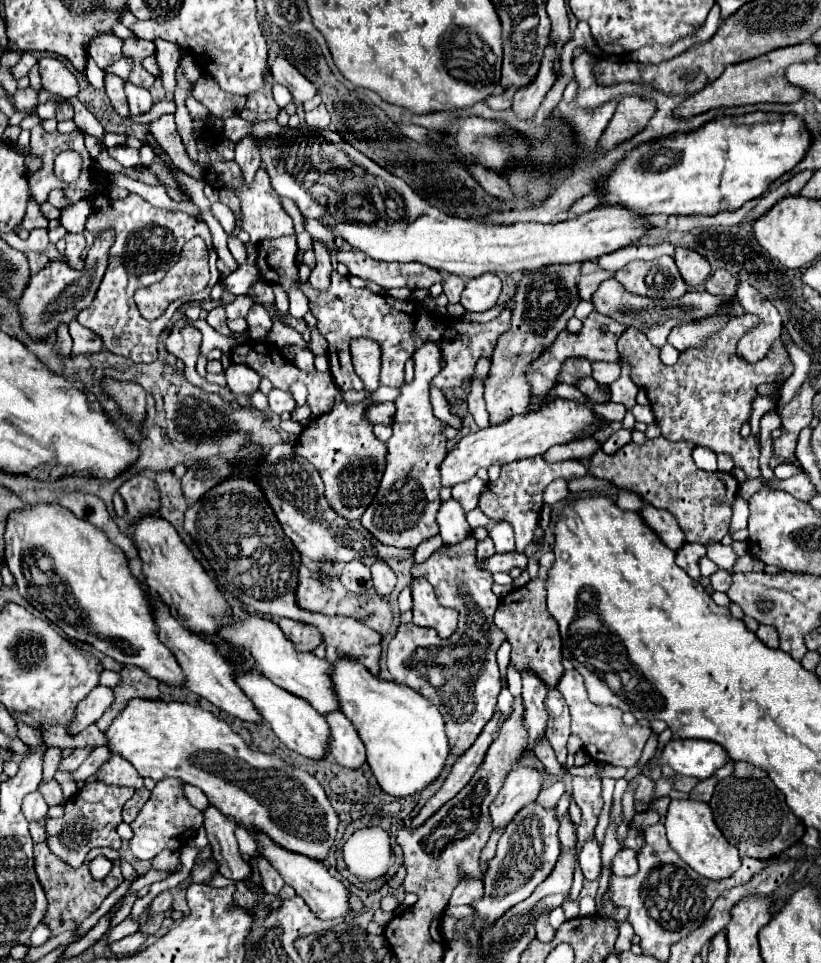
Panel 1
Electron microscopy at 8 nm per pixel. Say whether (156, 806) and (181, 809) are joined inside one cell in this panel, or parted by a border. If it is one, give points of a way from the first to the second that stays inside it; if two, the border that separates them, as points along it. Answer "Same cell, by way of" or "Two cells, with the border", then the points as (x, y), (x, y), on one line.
Same cell, by way of (169, 814)

